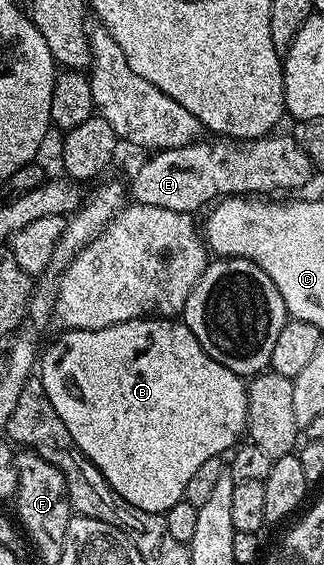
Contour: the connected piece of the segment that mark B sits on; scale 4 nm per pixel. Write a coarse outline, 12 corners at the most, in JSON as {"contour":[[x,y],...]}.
{"contour":[[185,324],[68,330],[56,416],[165,515],[247,433],[243,375]]}

